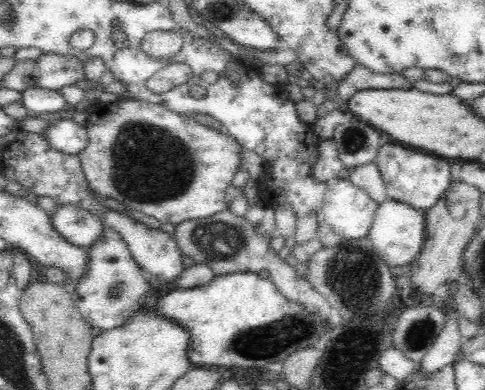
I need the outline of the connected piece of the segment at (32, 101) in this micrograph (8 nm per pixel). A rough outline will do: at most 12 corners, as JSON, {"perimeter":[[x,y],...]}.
{"perimeter":[[58,90],[21,91],[27,114],[51,118],[67,106]]}

